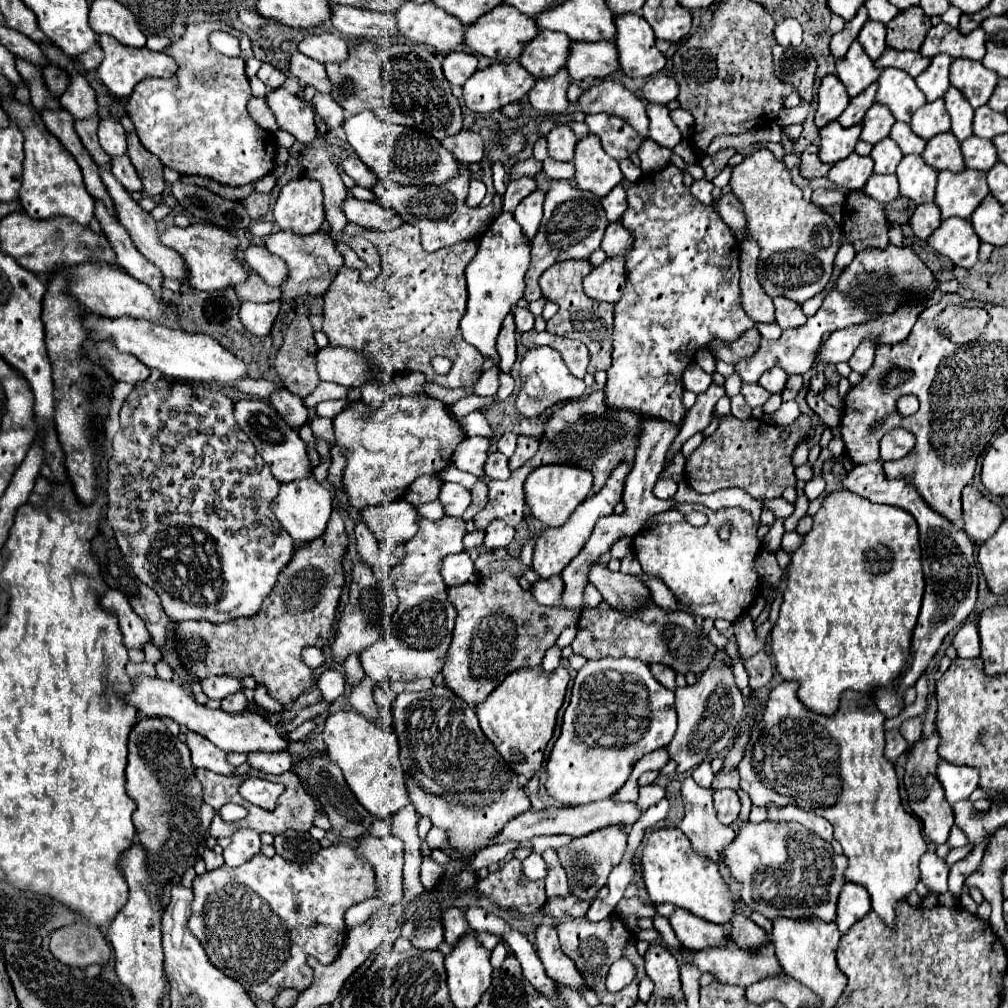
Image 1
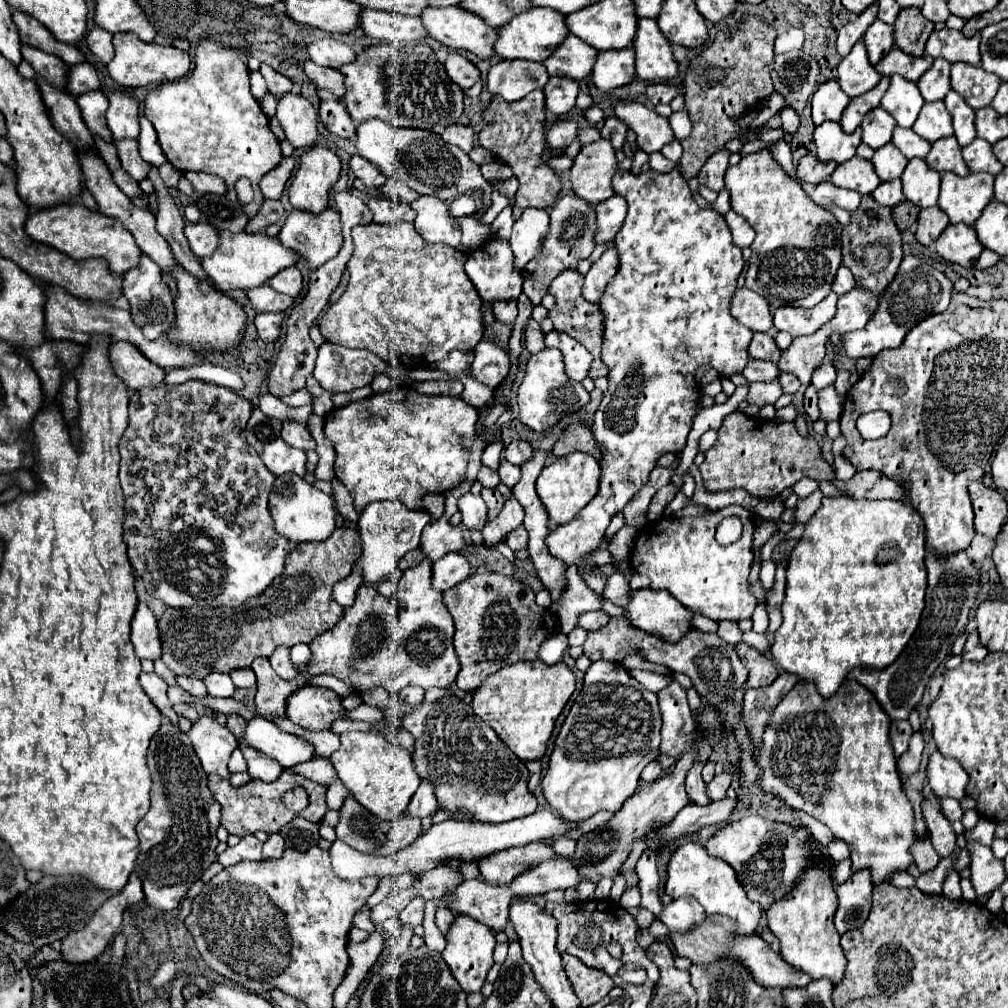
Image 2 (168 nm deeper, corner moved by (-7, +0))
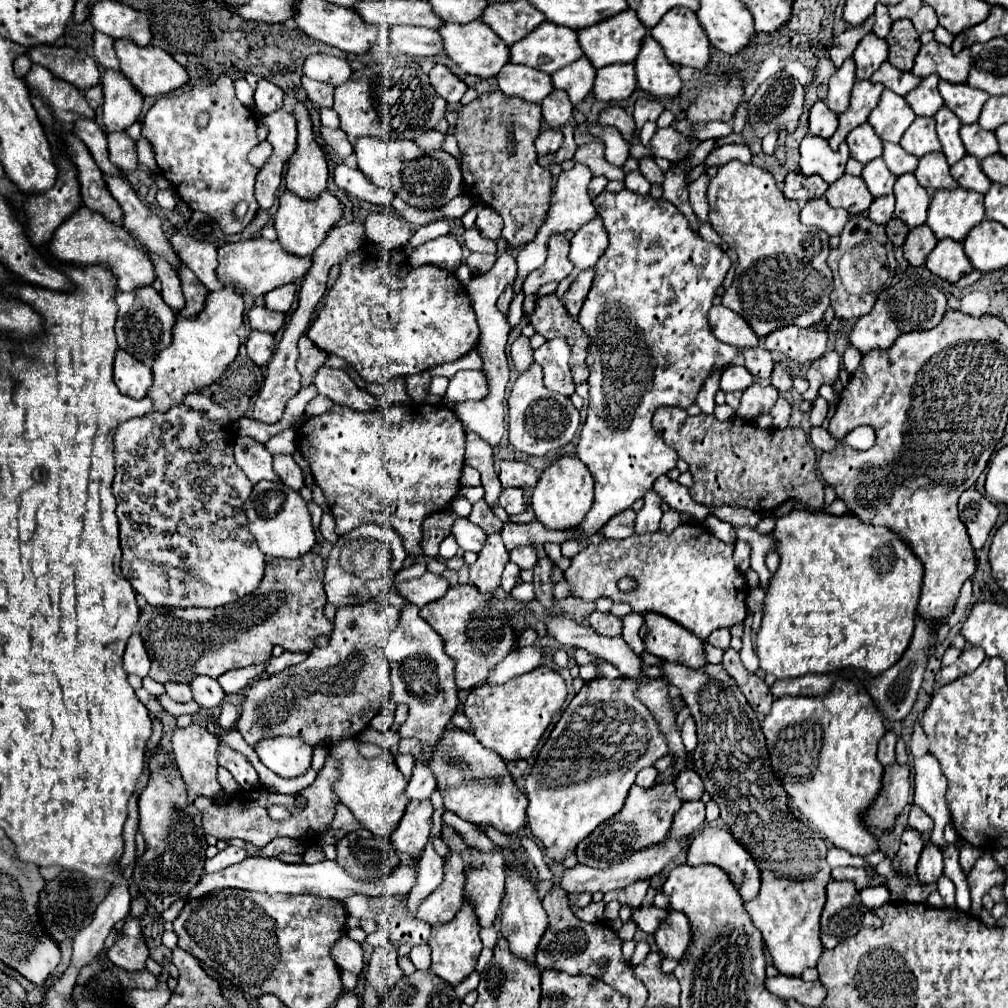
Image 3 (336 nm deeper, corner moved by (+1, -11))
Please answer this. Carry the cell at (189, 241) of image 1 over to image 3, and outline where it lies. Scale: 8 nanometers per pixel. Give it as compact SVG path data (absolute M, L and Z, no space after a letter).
M251 238L251 240L239 240L233 244L223 244L219 252L219 266L217 276L223 284L235 284L237 290L251 296L263 296L269 290L295 282L305 276L305 272L311 266L311 256L291 256L289 252L283 252L281 244L275 240L265 238Z

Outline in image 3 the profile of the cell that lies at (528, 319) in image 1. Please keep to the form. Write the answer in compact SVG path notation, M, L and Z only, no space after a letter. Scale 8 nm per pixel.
M519 336L511 344L511 358L513 358L513 364L515 364L517 372L525 372L533 364L533 348L529 344L529 338Z

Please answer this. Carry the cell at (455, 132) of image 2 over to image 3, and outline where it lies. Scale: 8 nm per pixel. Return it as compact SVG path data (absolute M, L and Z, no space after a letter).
M431 130L429 134L423 134L423 136L419 136L419 140L415 140L415 144L419 146L419 148L423 148L425 152L429 152L429 150L437 150L437 148L441 148L443 146L443 134L441 132L437 132L437 130Z

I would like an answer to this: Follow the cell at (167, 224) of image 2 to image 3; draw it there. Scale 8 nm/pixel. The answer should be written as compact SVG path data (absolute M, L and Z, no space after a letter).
M181 264L179 268L179 278L181 278L181 286L183 286L183 294L185 294L185 308L179 312L183 318L195 318L203 308L205 308L205 298L209 294L207 288L203 288L203 284L199 284L199 280L195 280L195 276Z

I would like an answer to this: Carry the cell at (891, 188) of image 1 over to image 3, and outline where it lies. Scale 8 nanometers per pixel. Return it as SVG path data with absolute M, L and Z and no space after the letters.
M893 194L881 196L881 198L873 200L873 204L867 210L867 216L875 224L887 224L891 220L891 216L893 216L893 208L895 208L895 196Z

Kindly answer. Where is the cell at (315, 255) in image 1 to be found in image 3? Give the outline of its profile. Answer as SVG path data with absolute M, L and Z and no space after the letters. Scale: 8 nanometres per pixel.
M329 190L319 196L319 200L299 200L299 196L291 196L291 192L283 192L279 196L279 210L275 214L275 230L283 248L295 256L311 256L317 246L325 240L327 232L341 220L343 208L337 196Z

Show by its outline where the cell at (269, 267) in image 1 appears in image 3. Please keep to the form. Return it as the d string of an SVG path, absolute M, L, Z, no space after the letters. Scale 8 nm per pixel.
M295 284L279 286L265 294L265 306L271 310L277 310L277 312L289 312L293 298L295 298Z

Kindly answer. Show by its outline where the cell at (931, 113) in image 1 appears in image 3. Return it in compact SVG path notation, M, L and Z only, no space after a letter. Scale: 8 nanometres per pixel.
M915 118L911 128L903 134L903 140L899 142L909 154L921 158L929 152L941 150L941 142L935 132L935 120L933 118Z

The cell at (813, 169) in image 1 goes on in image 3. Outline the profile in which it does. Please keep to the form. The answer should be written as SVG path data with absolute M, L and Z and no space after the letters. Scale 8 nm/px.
M791 172L785 178L783 194L785 198L797 200L797 202L809 202L813 198L821 198L827 190L827 184L821 176L803 176L799 172Z

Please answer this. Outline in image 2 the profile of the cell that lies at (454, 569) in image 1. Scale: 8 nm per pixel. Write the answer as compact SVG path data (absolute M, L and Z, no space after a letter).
M447 553L439 561L433 563L433 587L439 591L447 591L453 585L459 585L469 577L471 565L461 553Z

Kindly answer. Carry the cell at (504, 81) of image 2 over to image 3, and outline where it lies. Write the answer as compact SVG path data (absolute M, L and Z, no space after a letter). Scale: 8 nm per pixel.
M507 64L499 76L499 90L507 96L519 96L525 102L535 102L539 104L545 96L553 92L551 76L545 72L539 72L529 66L517 66L517 64Z

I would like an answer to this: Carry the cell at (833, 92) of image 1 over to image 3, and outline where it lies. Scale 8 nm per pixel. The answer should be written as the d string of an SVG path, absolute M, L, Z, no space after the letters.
M819 100L809 112L809 134L831 138L835 130L837 130L837 114L831 112L825 102Z

